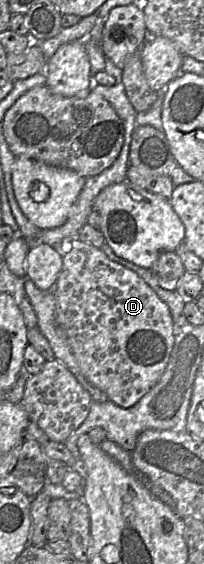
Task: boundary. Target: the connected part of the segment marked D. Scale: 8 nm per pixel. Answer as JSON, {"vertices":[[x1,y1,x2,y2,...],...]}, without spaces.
{"vertices":[[76,238,63,249,61,255,63,256,62,270,55,286,52,288,56,300,57,326,67,339,85,378,104,392,108,399,116,405,122,408,132,407,157,383,168,364,174,346,173,320,170,310,167,304,157,296,153,289,141,277,125,266,110,260,101,248,94,247]]}

